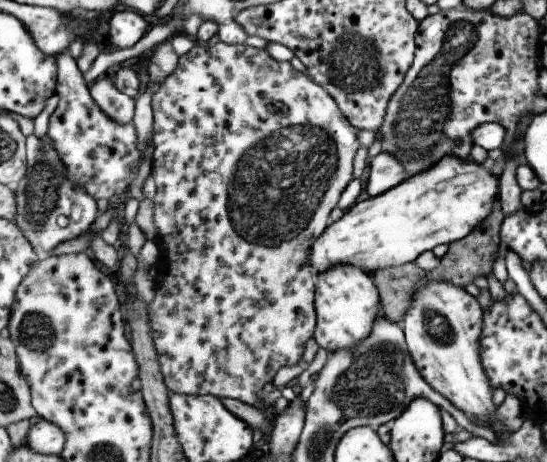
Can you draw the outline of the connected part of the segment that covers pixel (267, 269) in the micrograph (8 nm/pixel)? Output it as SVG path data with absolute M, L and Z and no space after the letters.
M218 41L214 46L208 46L206 44L199 44L196 42L186 54L181 54L177 58L177 65L174 72L167 76L159 85L155 88L151 96L151 111L153 114L153 133L151 136L151 145L153 148L151 154L151 176L155 182L155 194L153 198L153 212L152 222L154 228L156 228L156 236L153 241L158 247L159 253L157 259L153 262L151 267L156 270L156 278L152 279L153 297L149 302L149 313L147 314L147 320L150 325L150 336L157 354L157 361L161 372L162 380L165 381L166 388L169 391L175 393L182 393L187 395L212 395L216 398L230 397L248 406L258 409L260 412L268 415L270 408L264 404L264 392L262 386L266 382L272 382L272 377L276 374L278 368L282 366L292 366L299 364L304 343L312 337L312 333L315 327L315 310L313 305L313 294L315 291L315 279L314 274L311 272L311 266L307 263L307 253L310 250L311 244L317 239L326 226L328 226L328 214L330 210L337 206L337 202L342 190L346 188L352 180L352 157L359 148L358 141L356 140L355 129L347 120L346 117L338 110L336 103L325 90L322 90L312 79L308 76L296 71L289 62L282 62L274 60L264 49L257 49L255 47L249 47L247 45L235 44L229 45Z

